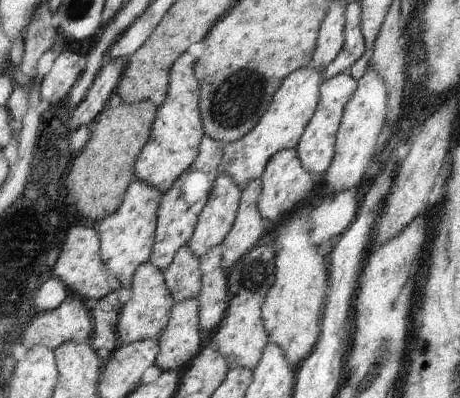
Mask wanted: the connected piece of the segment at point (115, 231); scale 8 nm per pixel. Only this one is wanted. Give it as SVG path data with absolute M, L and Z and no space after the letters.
M135 179L118 212L95 224L101 239L102 260L113 271L125 289L132 290L132 281L138 267L142 263L150 261L157 239L158 211L162 199L162 193L156 187L152 187L146 181Z

